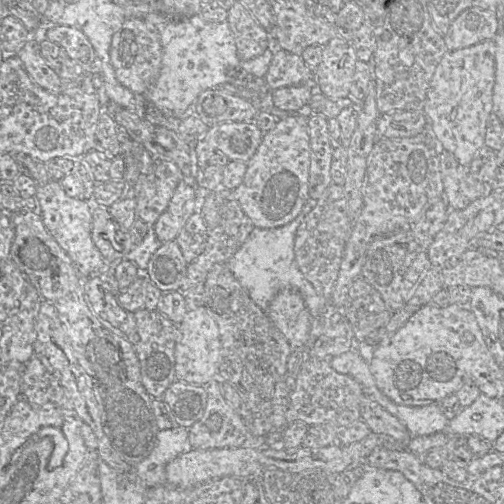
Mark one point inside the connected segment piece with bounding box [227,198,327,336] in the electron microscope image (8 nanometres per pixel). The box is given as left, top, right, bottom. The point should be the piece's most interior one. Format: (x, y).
(265, 263)

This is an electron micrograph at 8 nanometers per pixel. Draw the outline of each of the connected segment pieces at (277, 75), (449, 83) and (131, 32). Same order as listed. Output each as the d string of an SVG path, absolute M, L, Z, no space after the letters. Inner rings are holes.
M274 48L273 57L266 74L271 91L288 86L309 86L315 88L314 69L311 69L301 55Z
M494 40L447 51L436 67L427 91L423 112L435 140L465 166L469 166L476 153L485 145L487 121L493 112L495 52Z
M143 18L127 19L112 37L110 59L119 83L145 96L158 79L162 65L162 44L156 28Z

